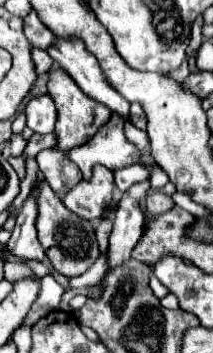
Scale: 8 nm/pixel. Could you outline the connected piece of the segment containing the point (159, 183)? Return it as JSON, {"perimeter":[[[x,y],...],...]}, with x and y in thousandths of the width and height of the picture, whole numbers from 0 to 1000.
{"perimeter":[[[681,450],[676,462],[695,462],[718,473],[704,501],[704,518],[718,533],[765,530],[793,513],[784,493],[714,450]]]}

